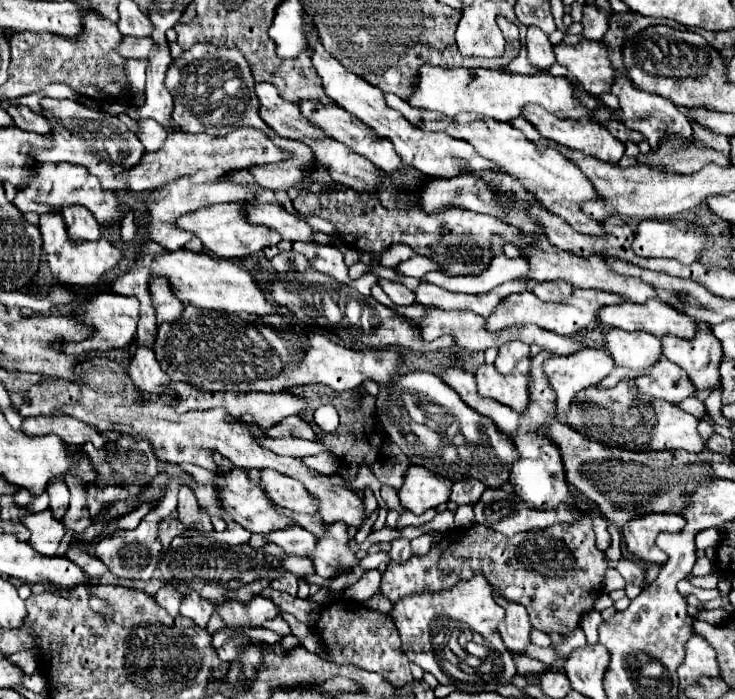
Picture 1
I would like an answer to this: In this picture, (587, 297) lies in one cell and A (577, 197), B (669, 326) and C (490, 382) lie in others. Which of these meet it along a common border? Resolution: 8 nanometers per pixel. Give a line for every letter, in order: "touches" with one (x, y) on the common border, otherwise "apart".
A: apart
B: touches (607, 305)
C: apart

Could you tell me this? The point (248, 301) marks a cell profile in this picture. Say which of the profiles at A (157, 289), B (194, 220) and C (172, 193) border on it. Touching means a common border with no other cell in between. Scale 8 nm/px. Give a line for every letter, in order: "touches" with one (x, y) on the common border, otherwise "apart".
A: touches (171, 288)
B: touches (217, 256)
C: touches (175, 249)

